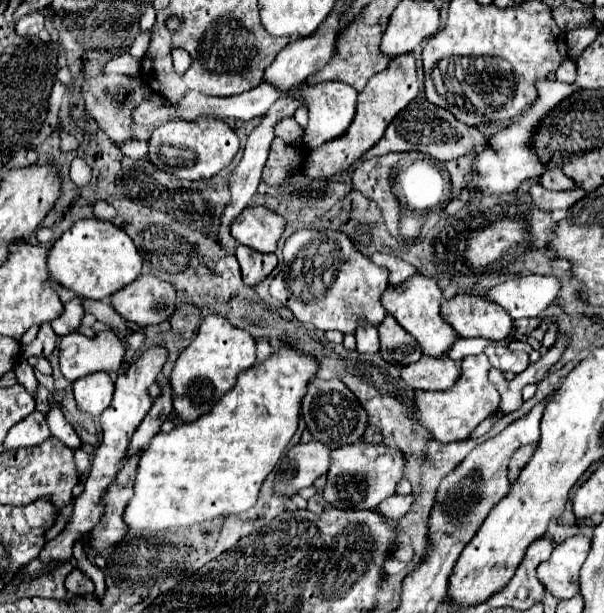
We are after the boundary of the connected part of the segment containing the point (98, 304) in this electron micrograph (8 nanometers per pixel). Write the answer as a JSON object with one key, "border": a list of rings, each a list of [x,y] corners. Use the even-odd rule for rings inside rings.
{"border":[[[83,298],[83,304],[85,304],[85,310],[87,312],[95,314],[95,318],[101,320],[101,322],[105,322],[111,330],[117,330],[125,338],[131,334],[131,328],[127,328],[125,318],[123,320],[119,318],[119,314],[113,310],[109,298],[107,300],[87,300],[87,298]]]}

